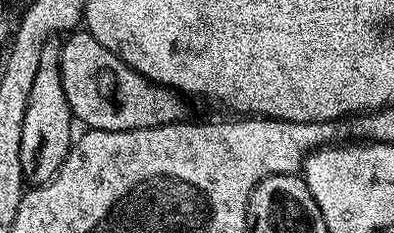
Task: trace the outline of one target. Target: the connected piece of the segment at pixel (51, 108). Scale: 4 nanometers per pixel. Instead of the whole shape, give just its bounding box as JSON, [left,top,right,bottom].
[20,34,74,185]

